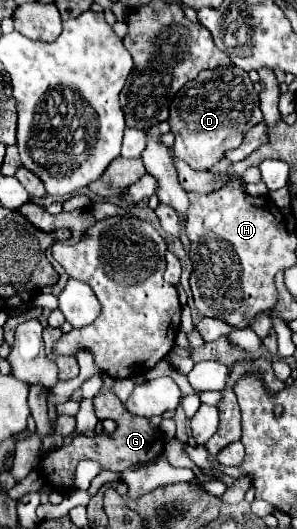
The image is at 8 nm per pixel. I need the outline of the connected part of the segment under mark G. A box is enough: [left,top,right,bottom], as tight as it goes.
[41,377,163,491]

